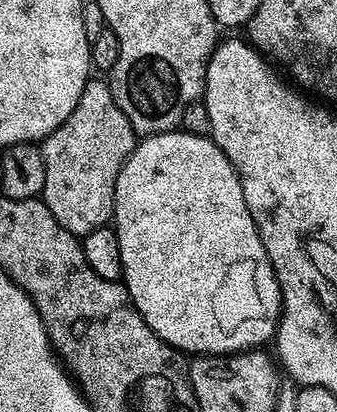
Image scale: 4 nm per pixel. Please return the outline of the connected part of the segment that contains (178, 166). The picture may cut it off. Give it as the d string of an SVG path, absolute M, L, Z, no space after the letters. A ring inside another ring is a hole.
M173 130L143 137L136 149L128 155L128 161L118 174L114 227L118 250L122 254L124 289L130 294L138 314L142 314L146 326L150 326L150 330L154 330L154 334L158 334L158 338L162 338L169 346L176 348L181 354L192 352L196 356L225 357L245 350L259 349L267 340L269 343L275 337L276 326L280 322L280 287L270 266L266 246L262 246L258 226L254 226L254 218L250 218L250 210L246 210L246 198L242 198L242 182L226 154L222 154L219 146L208 136L195 136L193 132Z

